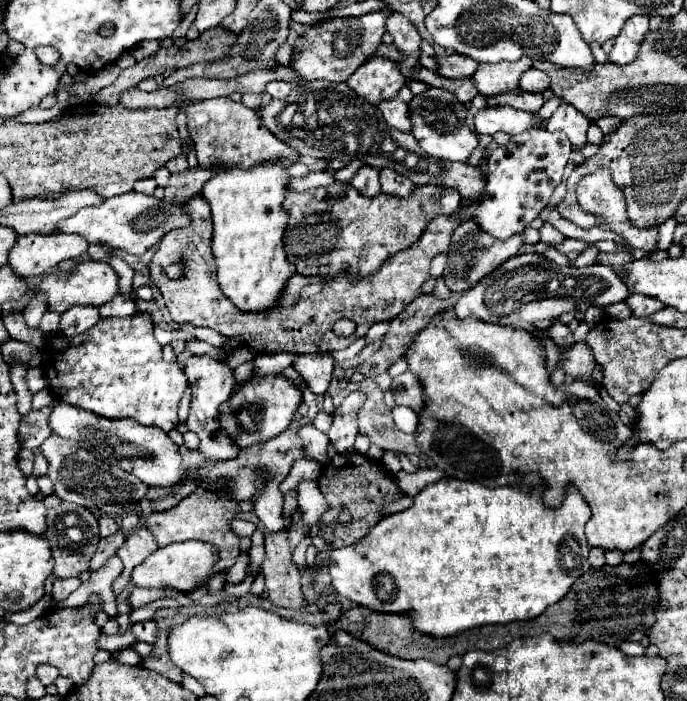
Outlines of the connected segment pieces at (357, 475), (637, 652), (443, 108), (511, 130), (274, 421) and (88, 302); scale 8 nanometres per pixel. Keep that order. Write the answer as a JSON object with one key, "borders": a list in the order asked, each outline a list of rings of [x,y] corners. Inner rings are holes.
{"borders":[[[[358,458],[358,464],[350,462],[346,466],[340,466],[340,464],[336,464],[336,462],[330,460],[322,468],[322,474],[318,478],[318,488],[320,488],[320,492],[330,502],[330,510],[324,512],[320,520],[326,526],[330,526],[332,532],[334,532],[334,540],[330,542],[334,548],[342,548],[342,546],[358,542],[368,532],[368,528],[372,528],[372,524],[376,524],[376,520],[380,520],[380,516],[382,516],[382,504],[390,502],[390,500],[396,500],[396,498],[402,496],[402,492],[396,486],[394,476],[386,470],[386,466],[380,460],[372,462],[368,458]],[[338,506],[346,506],[350,510],[352,522],[348,526],[336,524],[334,516],[338,516]]],[[[630,641],[623,642],[619,646],[619,649],[624,654],[629,655],[629,656],[641,656],[645,654],[645,647],[643,647],[638,642],[630,642]]],[[[426,88],[422,94],[414,96],[410,102],[410,122],[412,136],[418,140],[418,146],[434,158],[440,160],[458,160],[466,162],[472,150],[478,146],[478,136],[466,126],[466,106],[458,98],[442,88]]],[[[484,106],[474,116],[474,126],[478,128],[478,134],[496,134],[496,132],[508,132],[510,136],[520,134],[528,128],[544,128],[544,120],[536,114],[516,110],[512,106]]],[[[266,376],[248,382],[240,392],[234,392],[220,406],[220,428],[230,434],[230,438],[240,446],[248,448],[254,444],[264,444],[278,436],[290,422],[292,412],[298,408],[302,392],[294,386],[294,382],[284,376]]],[[[88,260],[88,262],[80,262],[76,264],[72,270],[68,272],[58,272],[58,274],[48,274],[42,278],[38,290],[46,292],[48,296],[48,304],[50,304],[50,310],[56,310],[56,312],[66,312],[70,306],[76,306],[76,304],[82,304],[82,306],[100,306],[104,302],[110,302],[116,294],[118,294],[118,280],[120,276],[112,270],[110,264],[106,262],[94,262],[94,260]]]]}

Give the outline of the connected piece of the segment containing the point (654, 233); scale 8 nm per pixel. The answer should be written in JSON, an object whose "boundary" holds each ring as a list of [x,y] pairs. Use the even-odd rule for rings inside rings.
{"boundary":[[[602,166],[586,176],[580,178],[578,186],[576,186],[576,200],[580,204],[580,208],[592,216],[596,216],[596,226],[610,230],[614,234],[618,234],[620,238],[624,238],[630,246],[646,250],[646,252],[656,252],[658,250],[658,226],[652,228],[636,228],[626,214],[626,196],[622,192],[622,188],[618,188],[612,180],[612,172],[610,168]]]}

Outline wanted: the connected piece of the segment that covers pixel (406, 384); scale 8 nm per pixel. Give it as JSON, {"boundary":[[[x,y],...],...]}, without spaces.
{"boundary":[[[404,372],[402,376],[394,378],[392,392],[394,392],[396,404],[408,406],[414,412],[420,412],[420,404],[424,400],[424,394],[420,392],[420,384],[416,384],[416,376],[412,376],[412,372]]]}

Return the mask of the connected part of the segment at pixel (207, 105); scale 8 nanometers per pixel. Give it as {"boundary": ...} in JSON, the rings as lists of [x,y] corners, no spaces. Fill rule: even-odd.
{"boundary":[[[230,98],[198,100],[188,102],[184,110],[188,116],[188,132],[196,144],[198,164],[204,168],[212,166],[212,162],[230,162],[242,168],[250,168],[252,164],[258,164],[262,160],[274,160],[280,156],[288,156],[298,162],[298,154],[262,124],[256,110],[250,110],[240,102],[234,102]]]}

